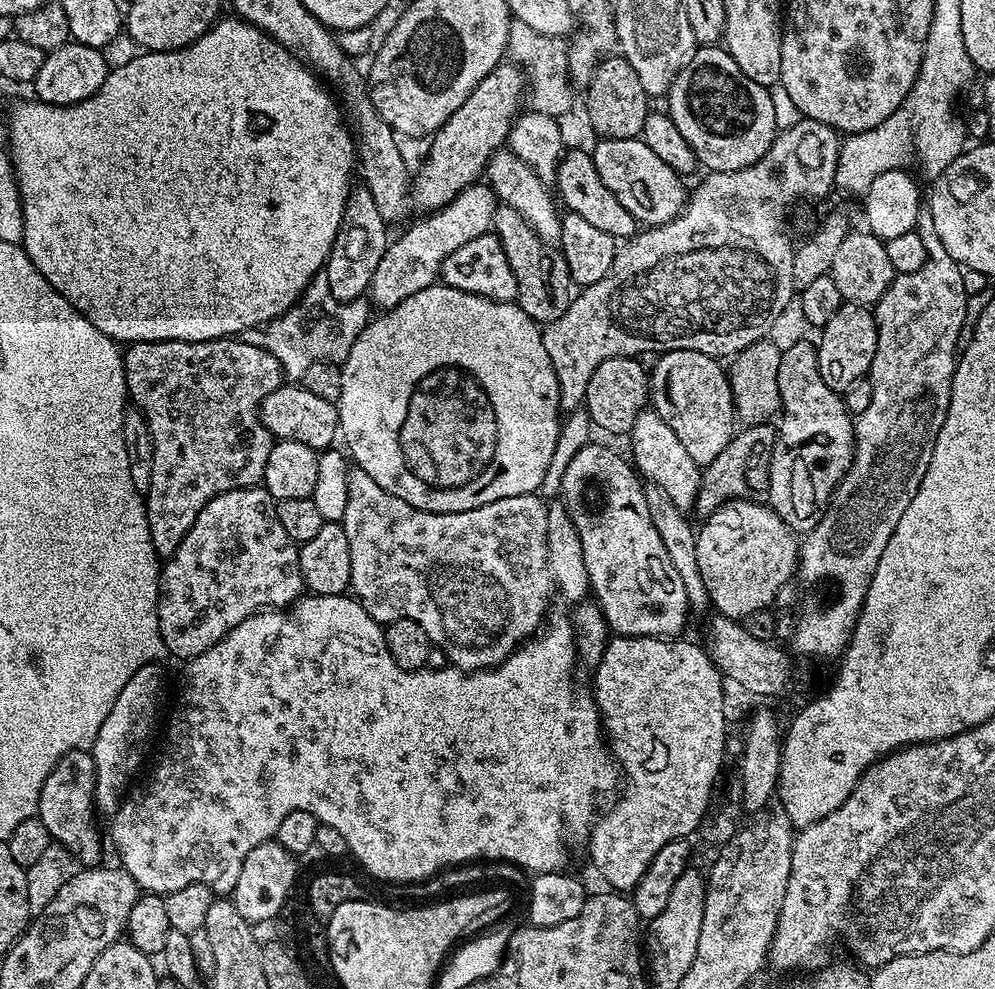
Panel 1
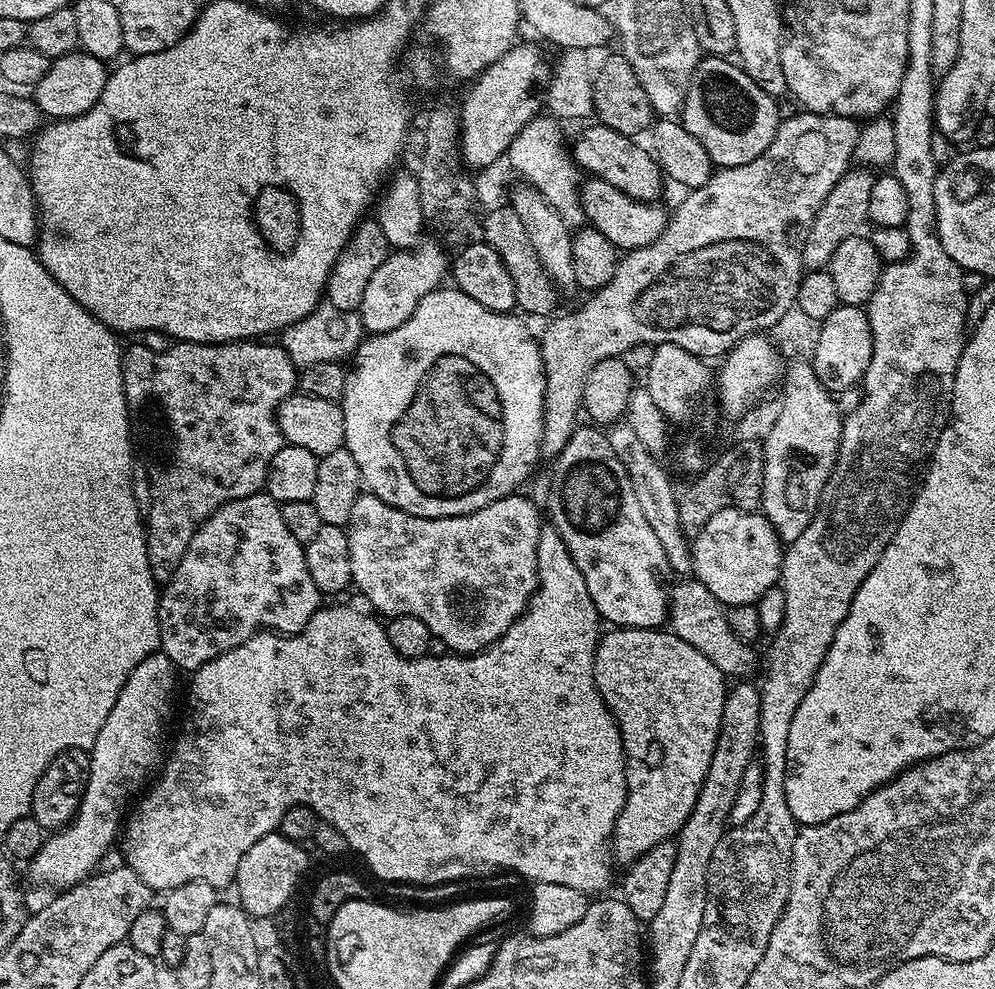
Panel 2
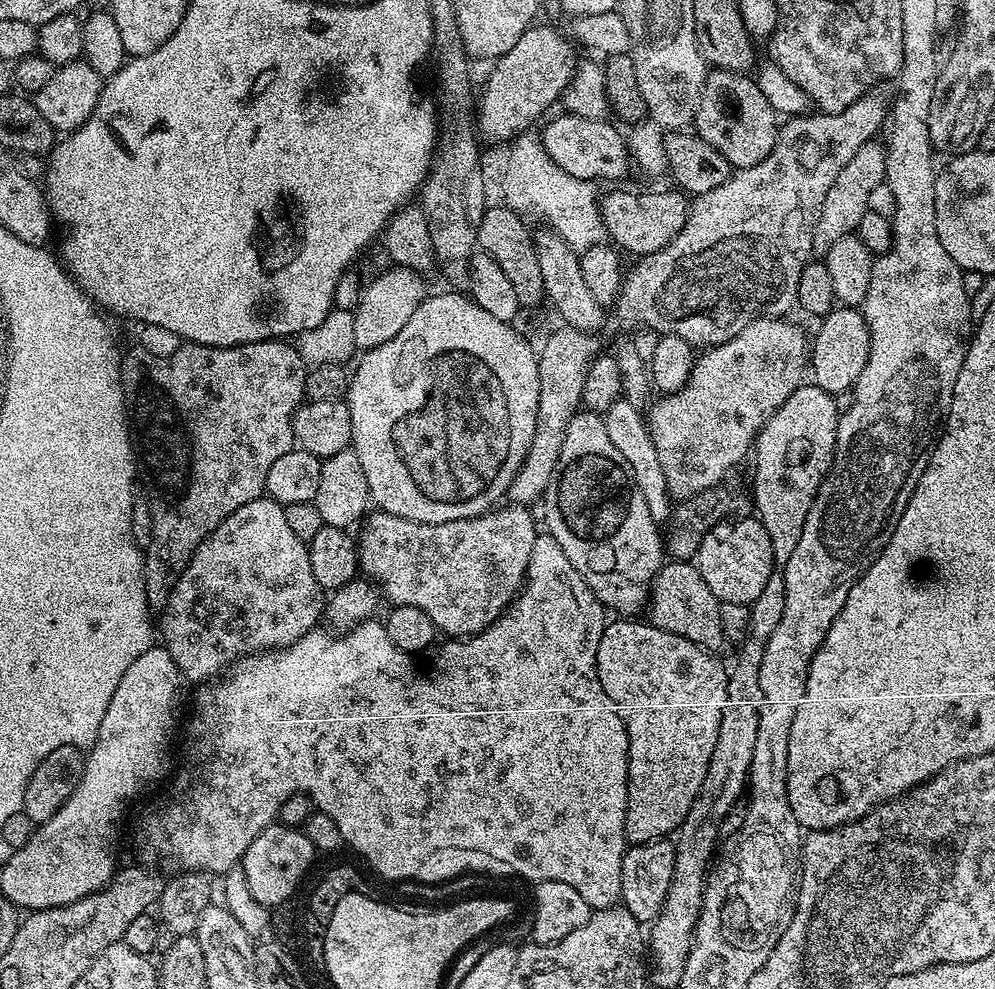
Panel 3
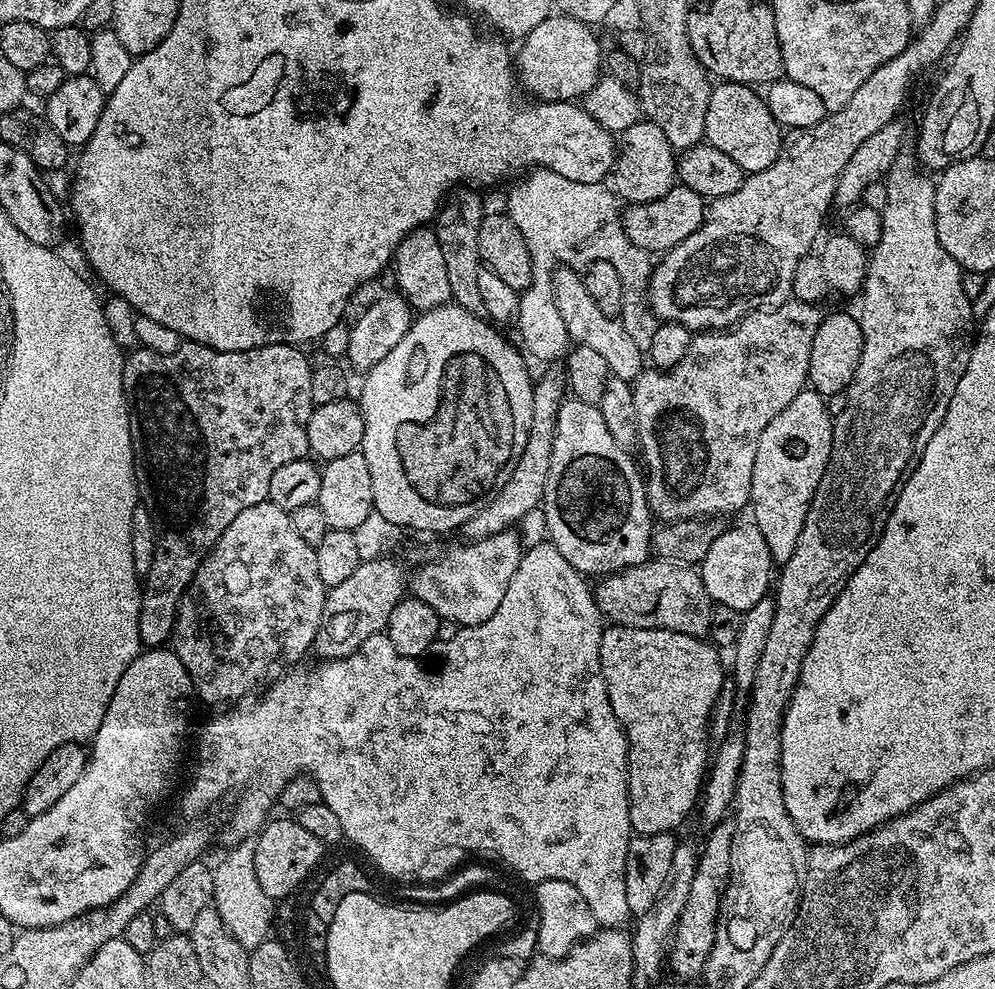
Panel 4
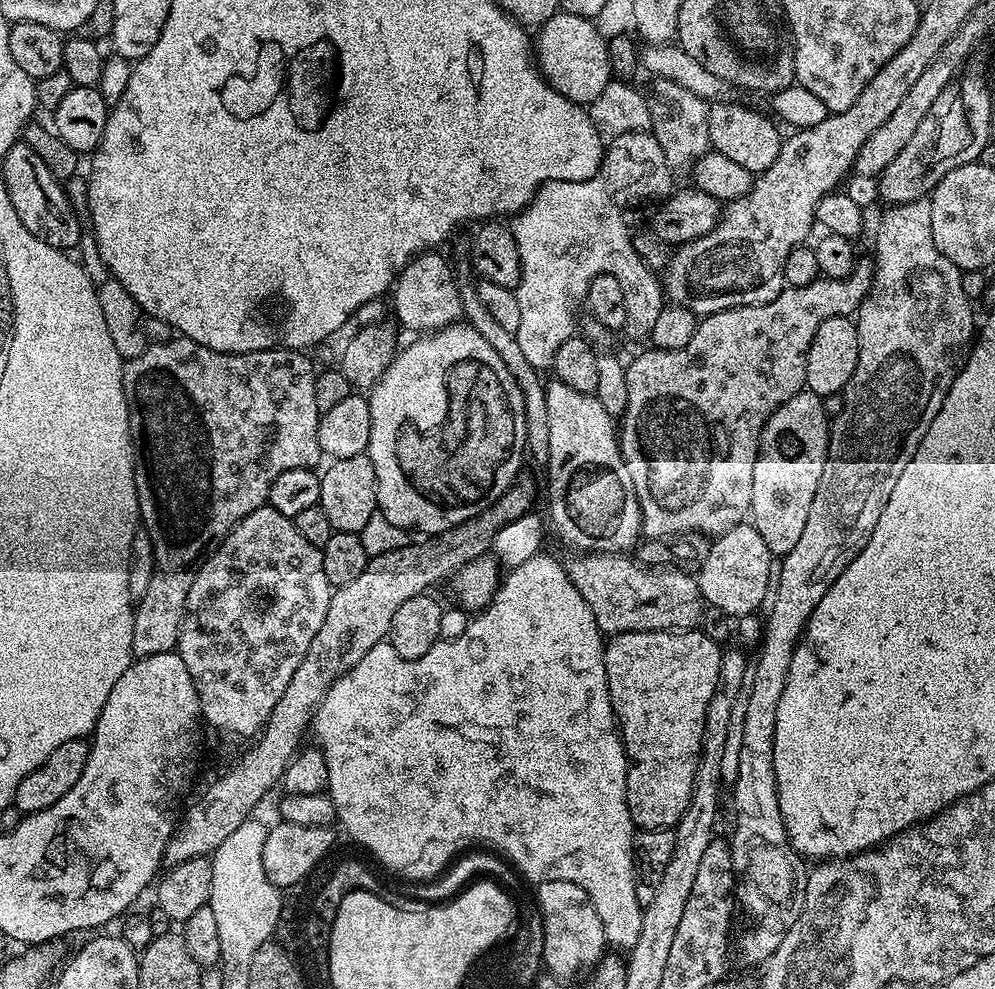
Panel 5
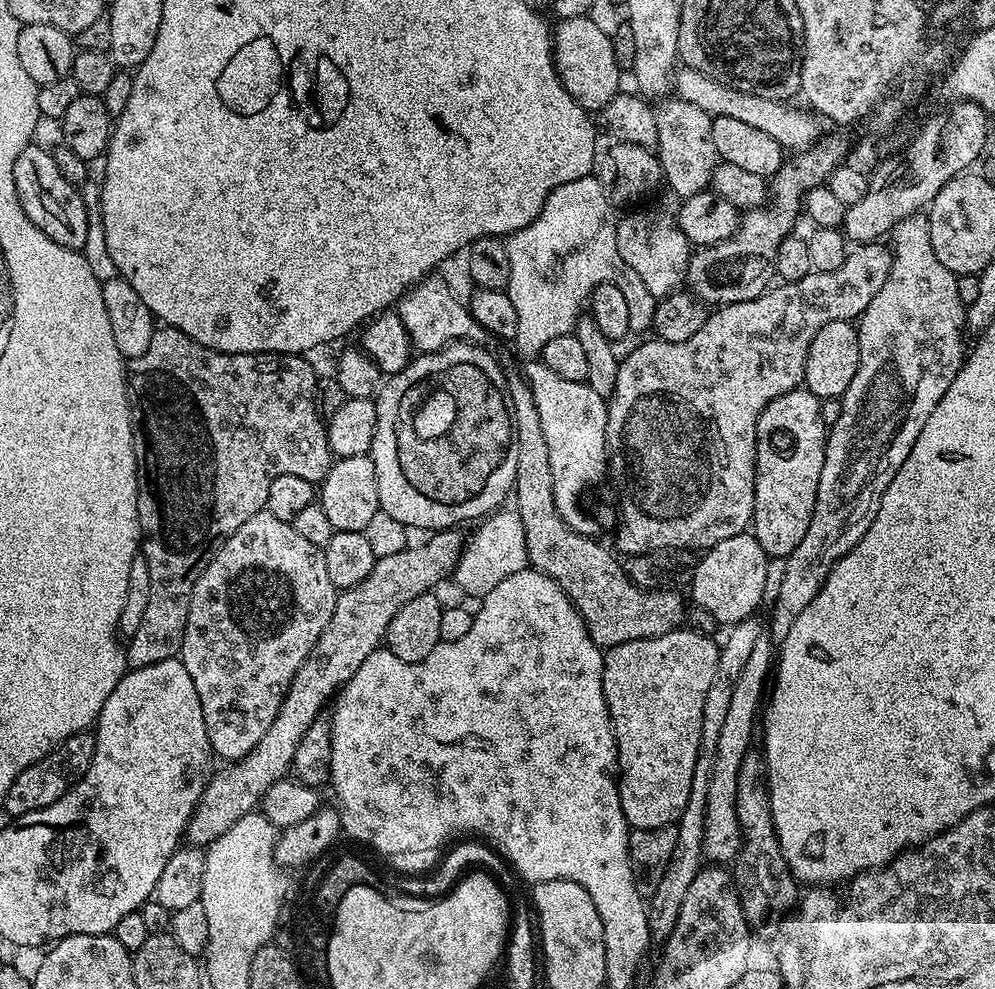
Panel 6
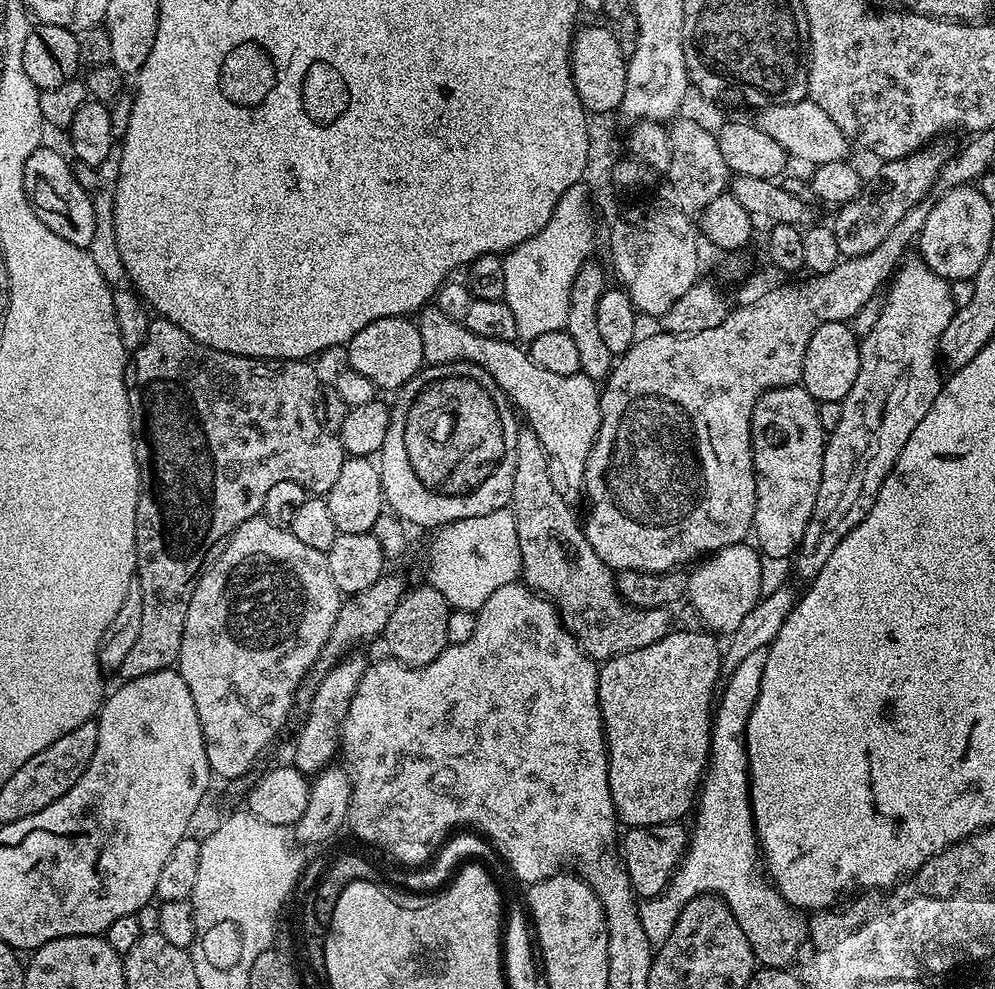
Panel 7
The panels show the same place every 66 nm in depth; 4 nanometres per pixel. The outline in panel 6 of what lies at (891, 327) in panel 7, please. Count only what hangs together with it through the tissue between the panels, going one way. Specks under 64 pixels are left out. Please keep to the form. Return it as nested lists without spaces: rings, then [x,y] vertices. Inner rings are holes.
[[[917,214],[902,218],[891,230],[890,247],[890,274],[886,274],[882,290],[874,294],[870,306],[866,306],[866,310],[858,318],[858,374],[854,374],[850,386],[840,397],[842,414],[838,414],[838,422],[828,428],[822,478],[818,482],[810,530],[806,530],[806,538],[802,538],[802,542],[798,542],[795,550],[783,561],[784,573],[780,576],[780,585],[776,588],[776,605],[772,608],[772,628],[770,624],[771,639],[776,642],[783,642],[786,634],[790,634],[794,618],[798,618],[798,614],[802,614],[802,610],[806,610],[806,606],[814,602],[830,570],[846,553],[854,550],[862,534],[870,530],[870,522],[874,522],[878,514],[886,486],[890,486],[894,474],[898,474],[902,462],[906,462],[914,442],[918,442],[918,434],[922,434],[922,426],[926,426],[926,418],[930,418],[934,406],[942,402],[942,394],[950,390],[950,382],[954,382],[966,359],[966,305],[959,300],[955,274],[946,270],[946,266],[942,266],[938,258],[934,258],[927,215]]]

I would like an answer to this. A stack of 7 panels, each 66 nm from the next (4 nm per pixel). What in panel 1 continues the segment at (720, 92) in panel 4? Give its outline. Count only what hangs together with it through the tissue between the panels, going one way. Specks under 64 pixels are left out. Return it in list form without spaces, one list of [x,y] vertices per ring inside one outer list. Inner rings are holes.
[[[700,46],[695,54],[682,66],[682,70],[674,78],[670,90],[666,94],[666,111],[668,117],[678,126],[678,131],[686,142],[690,142],[690,150],[694,150],[697,161],[705,164],[708,172],[733,172],[746,166],[754,166],[766,150],[770,150],[776,141],[778,129],[774,122],[774,102],[772,93],[758,82],[750,82],[742,70],[738,70],[738,62],[723,46]]]

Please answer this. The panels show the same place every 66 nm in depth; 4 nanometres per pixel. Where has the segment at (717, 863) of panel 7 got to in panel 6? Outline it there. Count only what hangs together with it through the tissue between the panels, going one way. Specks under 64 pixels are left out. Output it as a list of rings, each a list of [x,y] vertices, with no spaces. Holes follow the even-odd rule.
[[[762,635],[745,663],[738,683],[734,685],[734,695],[730,697],[730,707],[718,737],[718,750],[714,750],[714,770],[710,770],[710,794],[706,794],[706,830],[704,831],[704,855],[712,862],[732,862],[740,854],[742,833],[736,809],[738,774],[742,770],[742,758],[753,747],[752,723],[755,720],[757,723],[773,666],[773,641],[767,635]]]

